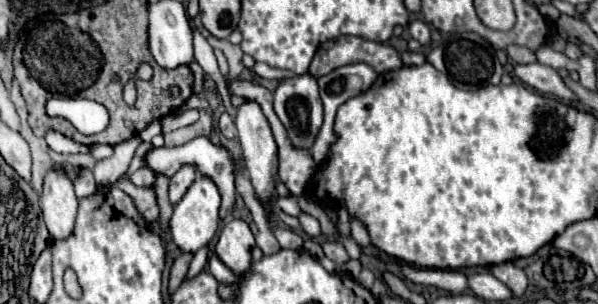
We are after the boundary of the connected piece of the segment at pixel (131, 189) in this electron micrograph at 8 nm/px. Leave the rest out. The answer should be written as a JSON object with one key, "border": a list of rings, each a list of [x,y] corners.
{"border":[[[126,175],[117,181],[116,186],[133,198],[139,214],[141,214],[147,222],[153,222],[153,220],[159,218],[159,206],[157,206],[155,188],[137,187]]]}

